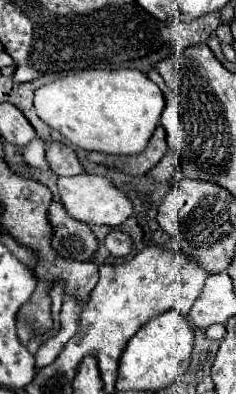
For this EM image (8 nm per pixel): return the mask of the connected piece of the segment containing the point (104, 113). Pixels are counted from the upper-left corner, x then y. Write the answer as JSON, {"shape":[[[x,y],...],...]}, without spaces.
{"shape":[[[80,69],[36,89],[34,107],[38,117],[52,129],[60,131],[72,145],[86,151],[102,151],[114,155],[142,153],[160,121],[164,109],[164,95],[138,69]]]}

